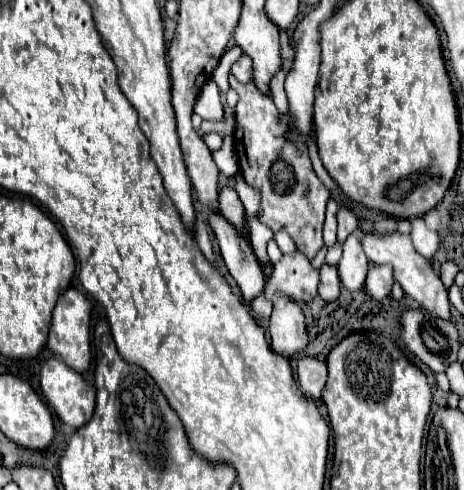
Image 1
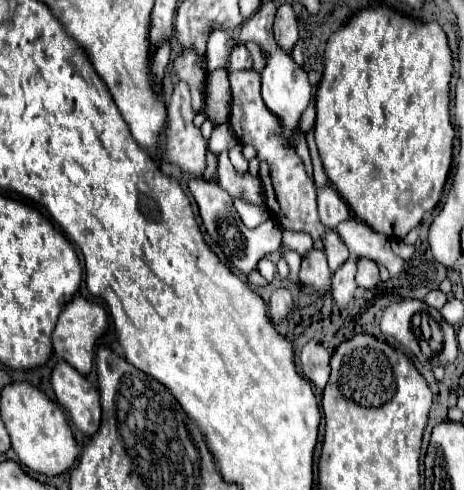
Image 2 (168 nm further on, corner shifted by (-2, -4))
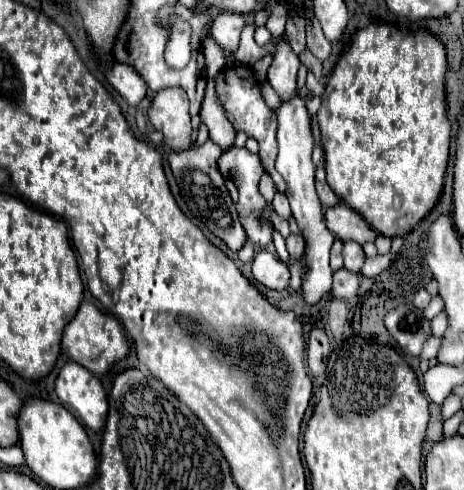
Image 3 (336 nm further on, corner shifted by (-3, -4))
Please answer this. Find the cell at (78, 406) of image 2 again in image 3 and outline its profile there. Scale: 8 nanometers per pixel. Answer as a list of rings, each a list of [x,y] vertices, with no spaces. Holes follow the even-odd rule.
[[[69,361],[63,365],[55,381],[55,391],[91,431],[101,431],[105,427],[109,411],[107,391],[93,373],[83,369],[79,363]]]

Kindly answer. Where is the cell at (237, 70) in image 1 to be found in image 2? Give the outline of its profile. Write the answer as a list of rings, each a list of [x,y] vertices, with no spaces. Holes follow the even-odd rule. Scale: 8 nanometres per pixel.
[[[240,43],[238,49],[232,53],[232,59],[230,59],[230,73],[244,71],[244,69],[250,69],[250,67],[252,67],[252,57],[250,57],[248,49]]]

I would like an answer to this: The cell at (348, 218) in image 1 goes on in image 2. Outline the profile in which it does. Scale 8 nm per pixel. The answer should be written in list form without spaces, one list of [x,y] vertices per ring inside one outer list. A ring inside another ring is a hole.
[[[334,187],[318,189],[318,217],[326,229],[336,229],[338,223],[352,217],[346,201]]]

